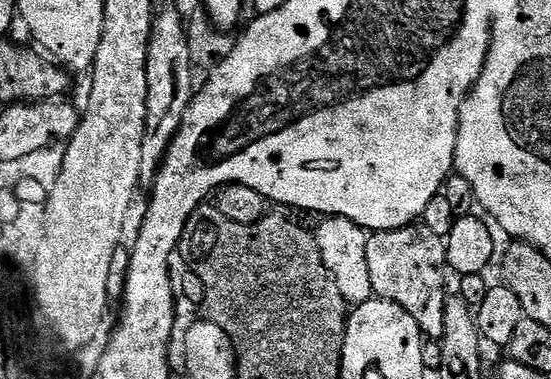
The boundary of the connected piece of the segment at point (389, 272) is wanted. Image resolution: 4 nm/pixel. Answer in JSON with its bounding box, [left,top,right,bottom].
[367,224,447,339]

